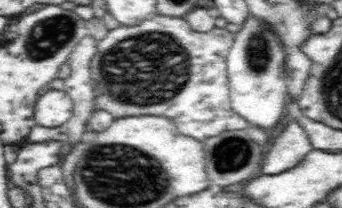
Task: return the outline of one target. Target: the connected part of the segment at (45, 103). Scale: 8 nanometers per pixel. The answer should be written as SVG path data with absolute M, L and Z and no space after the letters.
M49 89L39 94L35 102L36 123L43 127L55 127L63 125L74 116L74 103L70 95L63 89Z

